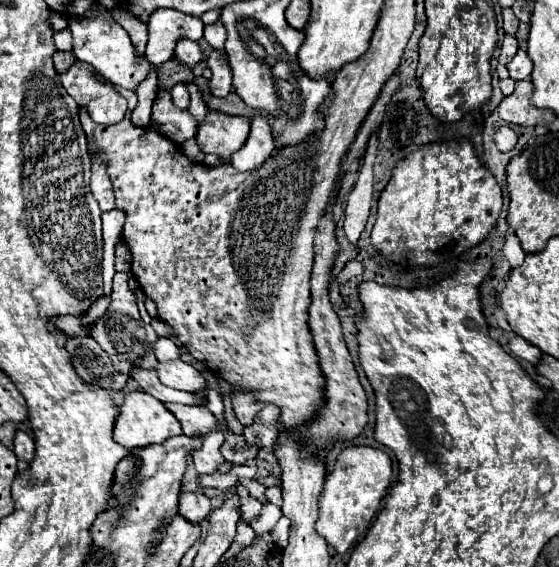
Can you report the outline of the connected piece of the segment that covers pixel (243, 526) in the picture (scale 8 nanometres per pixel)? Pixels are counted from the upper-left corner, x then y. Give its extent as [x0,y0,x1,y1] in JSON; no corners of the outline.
[234,520,256,546]

